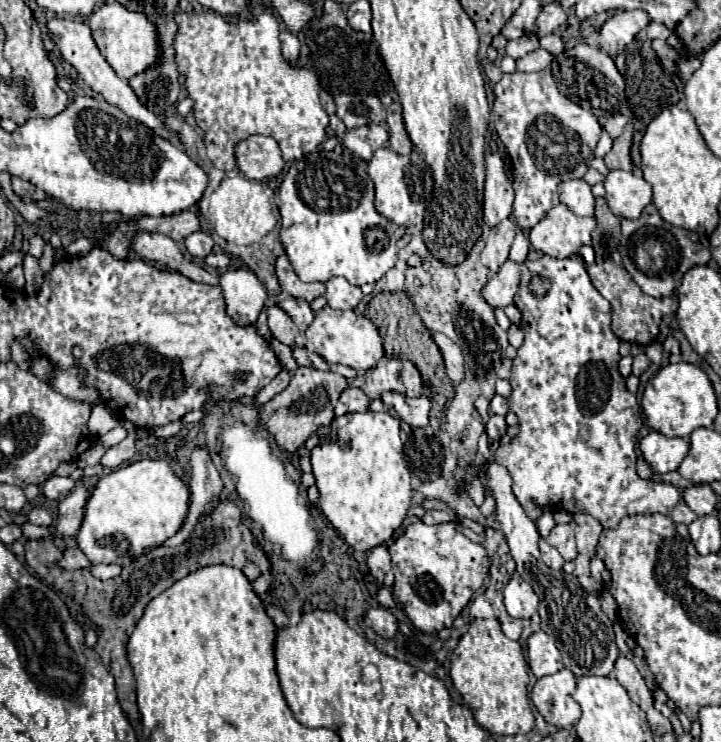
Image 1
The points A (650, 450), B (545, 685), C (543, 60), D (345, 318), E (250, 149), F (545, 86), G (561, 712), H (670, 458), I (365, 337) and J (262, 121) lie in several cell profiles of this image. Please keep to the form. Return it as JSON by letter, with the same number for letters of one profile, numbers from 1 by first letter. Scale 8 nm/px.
{"A":1,"B":2,"C":3,"D":4,"E":5,"F":6,"G":2,"H":1,"I":4,"J":7}

